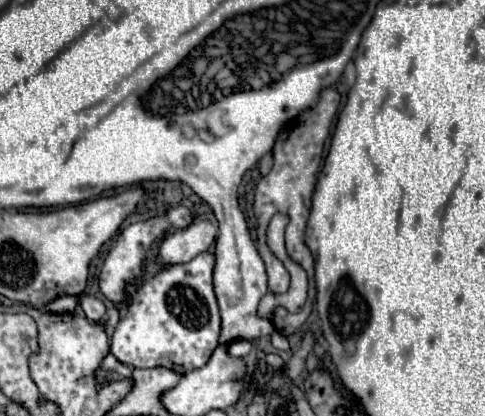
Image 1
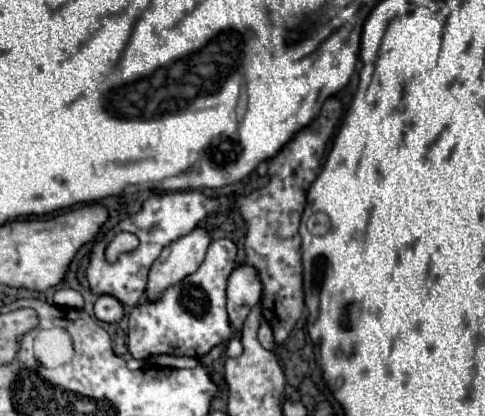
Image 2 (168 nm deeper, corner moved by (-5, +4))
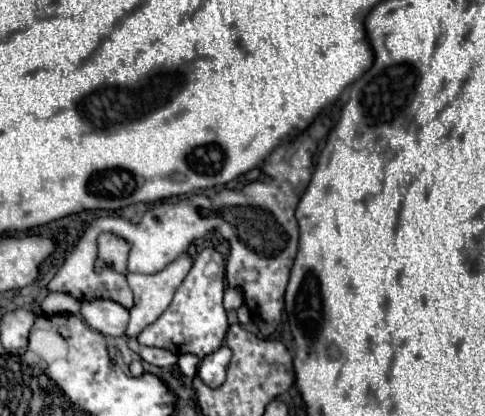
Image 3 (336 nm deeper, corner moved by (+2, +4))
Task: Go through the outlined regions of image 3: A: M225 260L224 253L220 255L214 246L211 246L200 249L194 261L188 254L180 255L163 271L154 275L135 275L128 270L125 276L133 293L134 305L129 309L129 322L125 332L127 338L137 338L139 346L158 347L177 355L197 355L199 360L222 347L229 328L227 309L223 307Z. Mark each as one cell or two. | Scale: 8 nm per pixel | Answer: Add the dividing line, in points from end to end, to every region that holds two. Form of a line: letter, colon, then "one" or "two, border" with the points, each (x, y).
A: two, border (193, 261), (173, 293), (170, 302), (156, 320), (148, 324), (137, 335), (137, 338)

